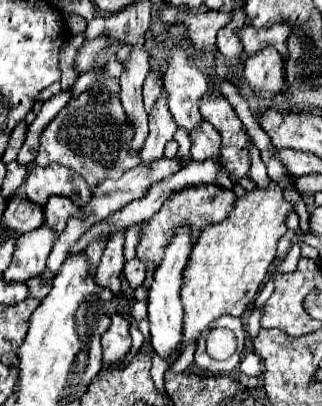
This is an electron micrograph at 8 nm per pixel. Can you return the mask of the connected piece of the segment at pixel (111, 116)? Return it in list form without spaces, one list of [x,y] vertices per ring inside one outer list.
[[[107,89],[85,91],[69,101],[69,105],[45,127],[35,163],[45,167],[59,163],[81,175],[93,191],[105,179],[119,179],[125,171],[141,165],[139,153],[127,149],[127,141],[135,135],[131,121],[127,119],[119,95]]]

